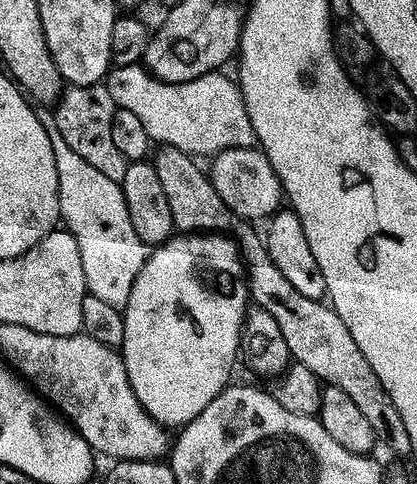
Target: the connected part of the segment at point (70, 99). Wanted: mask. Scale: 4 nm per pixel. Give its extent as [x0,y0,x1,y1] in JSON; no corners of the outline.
[53,84,131,183]

